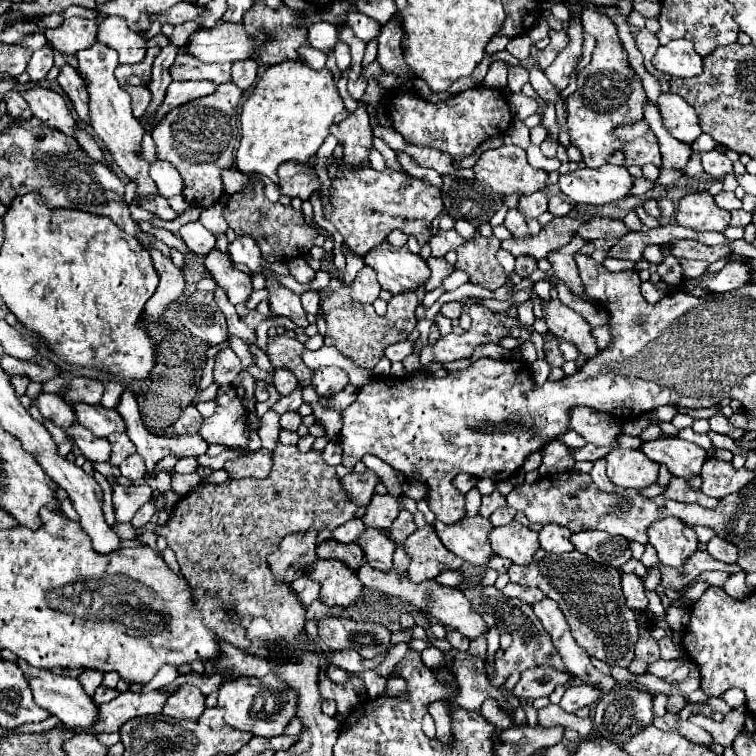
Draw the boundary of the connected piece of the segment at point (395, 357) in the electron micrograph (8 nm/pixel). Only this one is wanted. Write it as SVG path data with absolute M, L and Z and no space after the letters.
M410 341L394 343L394 345L386 347L386 351L384 351L384 355L386 355L392 363L396 363L396 361L404 361L410 353L412 353L412 343L410 343Z

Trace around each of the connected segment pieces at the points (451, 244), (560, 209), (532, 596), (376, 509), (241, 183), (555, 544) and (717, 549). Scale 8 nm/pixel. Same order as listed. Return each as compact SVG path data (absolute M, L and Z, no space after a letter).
M440 229L436 235L432 235L428 245L430 245L434 257L444 257L448 251L456 251L464 241L466 239L456 229L450 229L450 231Z
M550 197L550 201L548 201L548 211L550 211L552 215L556 215L556 217L564 217L564 215L568 215L568 213L572 211L572 205L570 205L568 201L560 199L560 197Z
M508 583L508 585L504 587L504 595L518 597L518 599L522 599L524 603L530 603L530 605L538 603L540 599L544 599L542 591L532 589L532 587L524 587L524 585L516 585L516 583Z
M374 495L372 501L368 503L366 515L362 519L364 519L364 525L388 529L388 527L392 527L398 513L400 513L400 505L398 505L396 497L392 497L392 495Z
M230 167L230 169L222 171L222 183L224 183L224 193L234 195L234 193L242 191L242 187L246 187L246 183L250 183L250 179L246 175L242 175L236 167Z
M546 523L540 531L540 545L546 551L552 553L568 553L574 551L574 545L570 543L570 531L566 527L558 527L556 523Z
M714 537L712 541L708 541L708 553L718 559L718 561L724 561L724 563L736 563L738 559L738 547L732 545L730 541L726 539L720 539L720 537Z

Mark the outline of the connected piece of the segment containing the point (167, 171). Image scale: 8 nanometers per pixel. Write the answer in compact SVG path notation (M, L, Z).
M154 161L150 163L150 177L154 179L156 187L158 187L158 193L162 197L174 197L174 195L180 195L184 185L182 185L182 179L176 171L176 167L168 161Z

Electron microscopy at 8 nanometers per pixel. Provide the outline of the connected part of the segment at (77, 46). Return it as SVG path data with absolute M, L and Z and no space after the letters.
M70 17L58 29L46 29L46 39L52 47L56 47L62 53L76 53L96 43L96 29L96 19Z

